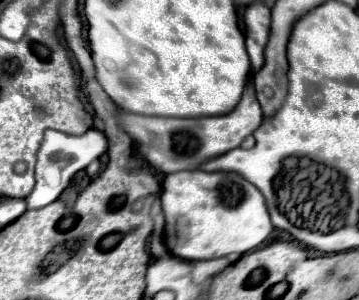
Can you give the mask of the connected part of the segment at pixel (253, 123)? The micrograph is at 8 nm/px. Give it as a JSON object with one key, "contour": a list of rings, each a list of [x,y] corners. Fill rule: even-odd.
{"contour":[[[245,87],[239,105],[219,117],[197,117],[197,119],[167,119],[167,117],[143,117],[133,113],[121,115],[125,131],[133,137],[143,159],[161,173],[175,173],[183,169],[197,169],[203,161],[219,157],[239,147],[247,135],[251,135],[263,121],[261,105],[255,97],[253,87]]]}

